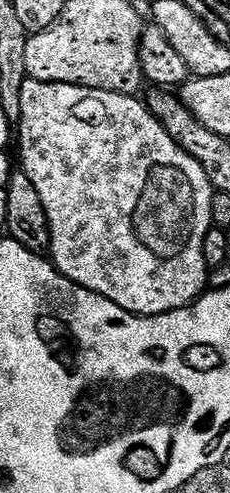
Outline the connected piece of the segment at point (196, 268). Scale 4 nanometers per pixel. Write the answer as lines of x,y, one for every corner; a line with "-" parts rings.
28,78
21,89
21,121
17,126
17,147
19,155
23,158
21,169
33,181
37,194
41,196
41,205
45,205
45,213
49,217
51,230
50,262
54,263
64,277
113,301
113,305
121,305
134,315
164,315
194,303
200,295
204,294
209,283
209,268
205,261
203,246
205,237
211,226
211,196
213,188
205,169
201,169
199,162
185,149
177,145
173,137
157,121
146,102
140,101
135,95
122,95
116,91
102,91
78,87
68,83
42,83
36,79

